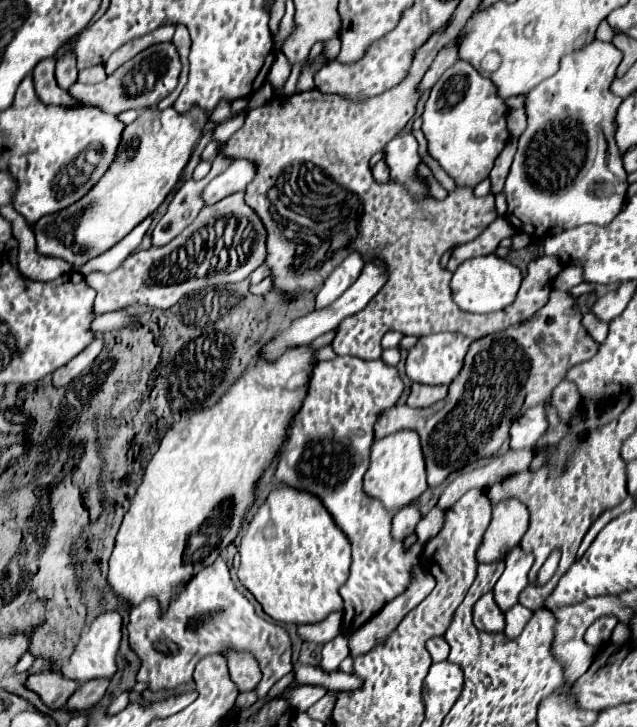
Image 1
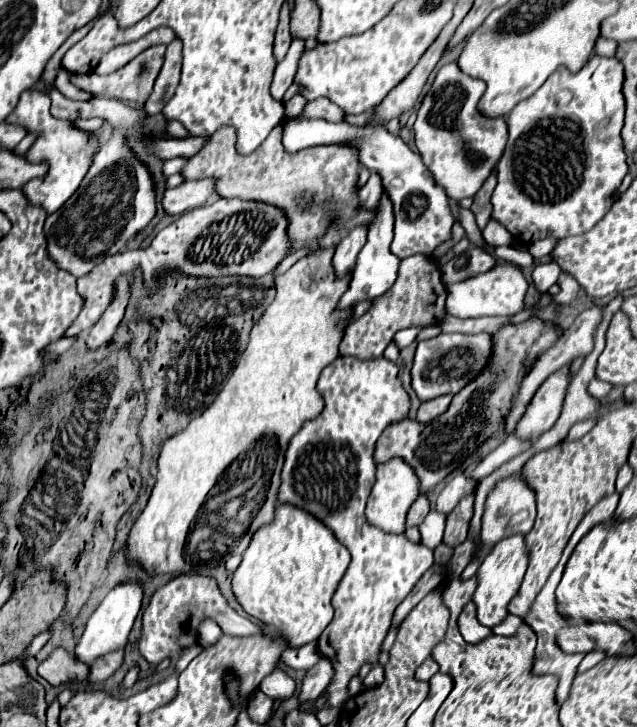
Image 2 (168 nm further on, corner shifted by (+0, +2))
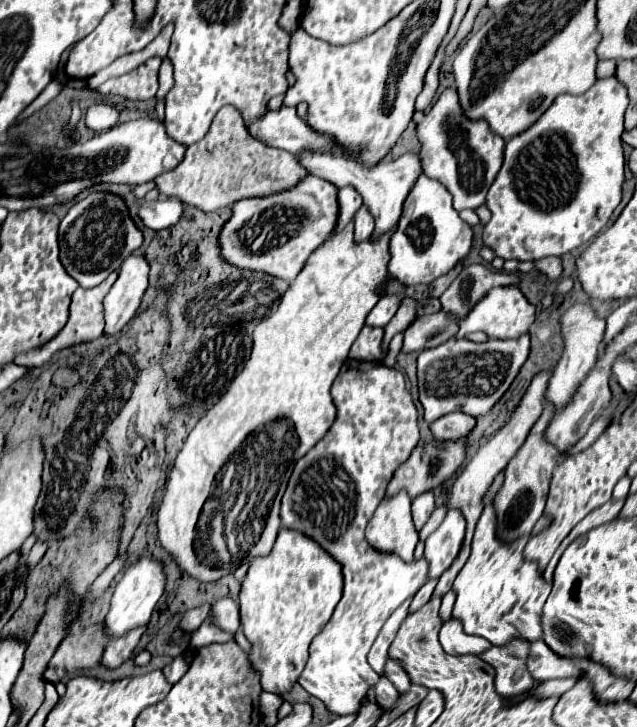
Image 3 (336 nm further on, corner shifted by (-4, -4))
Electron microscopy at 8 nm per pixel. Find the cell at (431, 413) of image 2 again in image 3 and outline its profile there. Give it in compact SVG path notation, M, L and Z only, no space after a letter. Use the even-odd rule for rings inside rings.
M456 411L456 413L448 413L440 419L436 419L434 423L430 423L430 431L436 439L452 439L454 441L454 439L468 435L472 431L474 423L476 423L476 419L472 419L470 415Z

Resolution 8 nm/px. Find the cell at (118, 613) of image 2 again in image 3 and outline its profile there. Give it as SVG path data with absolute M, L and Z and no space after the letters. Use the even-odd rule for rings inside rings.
M142 557L138 563L128 567L124 577L118 581L116 591L112 595L110 611L104 619L104 633L110 639L116 639L116 637L122 637L122 635L126 635L128 631L132 631L136 627L146 625L150 621L150 615L152 615L162 591L164 591L164 583L166 583L166 577L162 573L162 565L154 559Z

